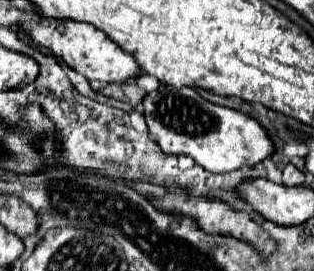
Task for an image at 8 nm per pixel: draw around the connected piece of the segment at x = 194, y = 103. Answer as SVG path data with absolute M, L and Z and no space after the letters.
M161 84L143 98L149 134L165 154L191 156L209 172L231 172L243 164L253 166L273 154L273 142L251 116L207 102L195 88L169 88Z

